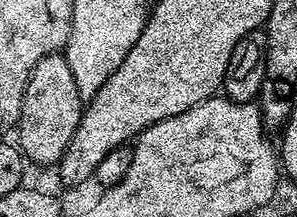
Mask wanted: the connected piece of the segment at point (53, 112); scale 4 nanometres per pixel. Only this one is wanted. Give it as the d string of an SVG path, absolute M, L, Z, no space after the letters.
M66 54L46 55L41 61L37 61L23 94L23 104L19 110L19 122L17 124L17 132L19 131L17 146L19 150L30 162L32 159L35 163L58 164L67 151L67 146L73 141L73 133L77 133L77 125L81 121L84 110L85 103L79 97L77 81L73 81L73 73L67 64Z

